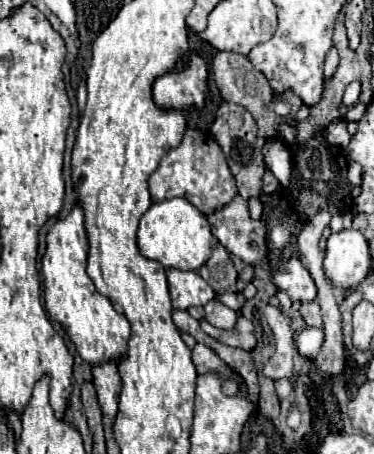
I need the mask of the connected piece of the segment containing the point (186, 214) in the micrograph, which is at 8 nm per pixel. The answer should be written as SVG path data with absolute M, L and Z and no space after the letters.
M171 198L153 202L141 216L137 230L137 246L145 258L161 262L165 268L199 270L211 254L211 228L207 216L201 214L187 198Z

